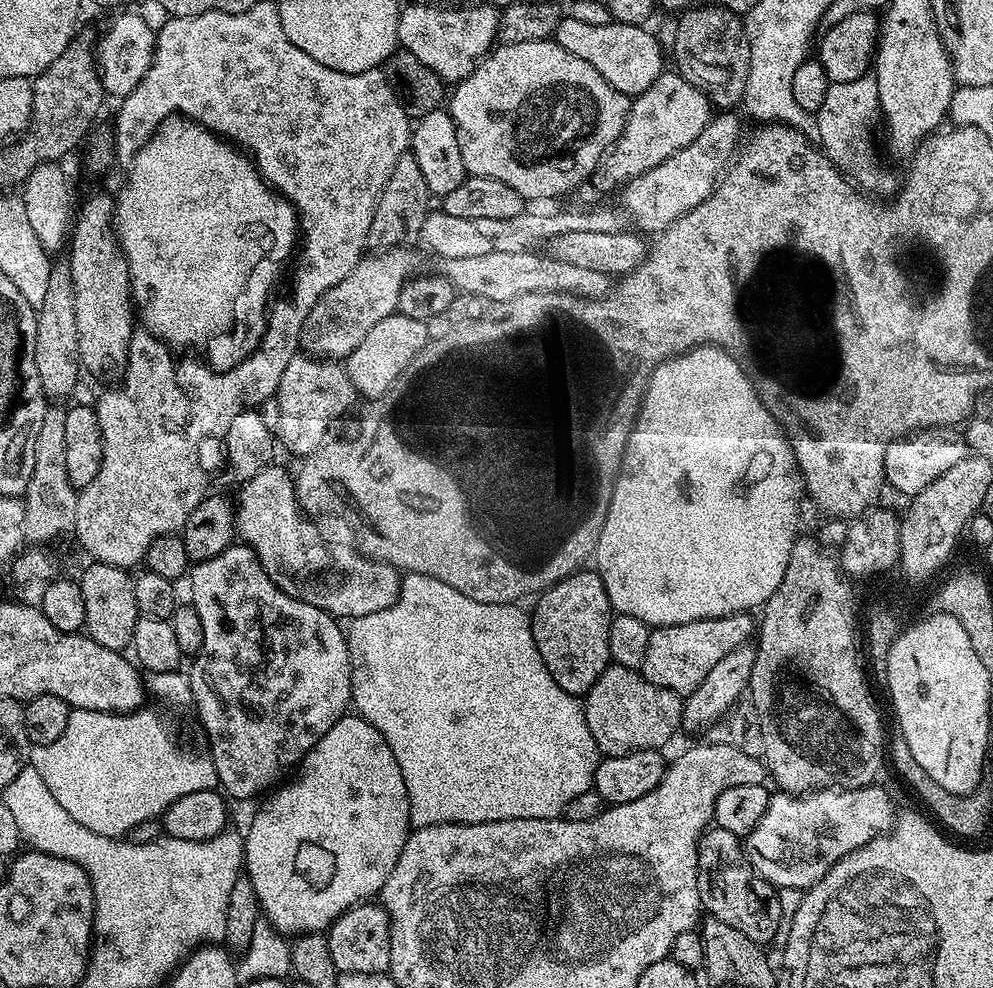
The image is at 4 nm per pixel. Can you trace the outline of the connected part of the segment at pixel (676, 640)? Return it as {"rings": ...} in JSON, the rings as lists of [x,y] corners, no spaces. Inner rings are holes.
{"rings":[[[735,612],[722,618],[652,628],[650,642],[646,642],[646,658],[642,658],[642,666],[638,671],[646,678],[646,682],[686,698],[691,692],[698,690],[698,686],[702,686],[702,678],[706,678],[711,668],[718,666],[719,660],[726,658],[730,650],[749,643],[753,639],[754,620],[751,620],[752,618],[749,613]]]}

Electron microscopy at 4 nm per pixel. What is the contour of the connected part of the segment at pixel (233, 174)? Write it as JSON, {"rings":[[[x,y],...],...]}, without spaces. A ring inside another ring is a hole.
{"rings":[[[174,116],[171,120],[164,120],[143,146],[136,151],[130,161],[132,169],[128,172],[128,181],[120,188],[120,193],[114,196],[114,211],[112,223],[114,225],[114,239],[120,245],[128,263],[128,278],[130,281],[130,296],[134,301],[134,312],[142,323],[143,331],[156,336],[169,349],[200,348],[211,340],[220,340],[232,328],[232,319],[236,316],[239,304],[269,303],[268,292],[276,288],[280,275],[289,267],[294,253],[298,248],[298,217],[291,201],[284,199],[264,182],[264,177],[256,169],[256,165],[239,147],[233,146],[227,139],[221,138],[214,132],[209,132],[195,120],[186,120],[183,116]]]}

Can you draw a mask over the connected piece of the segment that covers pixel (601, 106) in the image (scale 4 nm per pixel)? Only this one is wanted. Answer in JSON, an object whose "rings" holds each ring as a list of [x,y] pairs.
{"rings":[[[549,38],[493,47],[480,65],[451,89],[446,108],[456,124],[465,173],[498,178],[498,182],[506,182],[525,201],[532,202],[564,196],[595,173],[600,159],[622,134],[632,100],[614,90],[590,62],[582,62],[582,58],[562,50],[555,39]]]}

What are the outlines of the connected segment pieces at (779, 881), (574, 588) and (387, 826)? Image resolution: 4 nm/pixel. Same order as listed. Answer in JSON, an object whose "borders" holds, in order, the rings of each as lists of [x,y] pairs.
{"borders":[[[[869,786],[866,788],[818,788],[814,792],[802,792],[799,794],[777,791],[775,794],[769,795],[766,814],[762,814],[762,822],[758,822],[758,826],[754,826],[754,830],[750,830],[750,834],[743,837],[742,845],[745,855],[748,857],[749,862],[752,864],[757,874],[765,879],[766,882],[772,884],[777,890],[781,888],[798,888],[801,890],[813,888],[846,854],[850,854],[854,850],[866,846],[876,836],[892,830],[894,823],[892,800],[888,797],[886,789],[876,787],[877,786]]],[[[577,570],[565,580],[558,580],[539,593],[536,609],[531,609],[534,646],[542,654],[546,670],[570,695],[583,697],[608,669],[610,654],[610,622],[614,615],[606,586],[595,570]]],[[[345,714],[341,716],[340,721],[333,728],[326,730],[326,734],[322,734],[322,738],[318,738],[318,742],[308,751],[308,755],[299,765],[299,770],[300,773],[297,774],[296,780],[290,781],[285,788],[277,787],[268,796],[273,795],[257,810],[256,817],[248,824],[248,833],[245,831],[242,836],[244,842],[243,871],[254,886],[254,894],[258,898],[260,911],[266,917],[267,923],[281,934],[289,934],[288,932],[292,932],[291,934],[323,933],[346,909],[371,901],[383,888],[390,870],[394,870],[394,866],[402,854],[402,846],[408,841],[410,831],[408,791],[402,782],[402,774],[394,762],[394,754],[390,750],[390,746],[386,746],[382,734],[378,734],[378,730],[367,724],[360,715]]]]}

